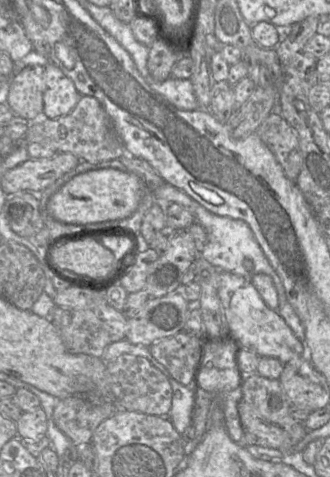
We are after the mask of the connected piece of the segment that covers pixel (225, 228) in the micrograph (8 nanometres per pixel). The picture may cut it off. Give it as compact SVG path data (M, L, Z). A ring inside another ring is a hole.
M164 183L159 188L153 191L155 201L162 204L178 203L186 207L195 217L197 223L201 224L207 234L208 241L199 256L203 257L210 264L218 268L219 270L231 272L247 279L252 279L255 274L263 273L269 275L276 287L278 294L278 313L285 320L287 325L291 328L295 336L301 341L305 342L305 329L299 318L299 316L294 311L291 304L288 302L284 285L282 280L276 270L271 265L268 258L265 256L260 245L258 244L254 233L252 232L249 225L240 219L233 219L227 216L219 216L203 207L200 203L192 199L184 191L174 187L169 183ZM245 258L251 258L253 260L254 266L252 271L247 271L243 265L243 260Z

